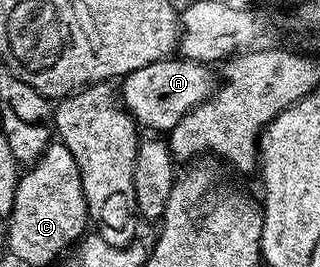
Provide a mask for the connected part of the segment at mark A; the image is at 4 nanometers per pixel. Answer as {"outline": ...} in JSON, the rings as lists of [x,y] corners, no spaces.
{"outline":[[[168,57],[161,61],[153,61],[153,65],[144,65],[141,69],[122,76],[121,102],[131,112],[131,118],[140,128],[148,127],[151,130],[148,132],[151,133],[170,133],[177,125],[177,121],[185,117],[185,113],[189,113],[197,104],[207,100],[211,92],[215,90],[217,79],[211,76],[211,71],[212,68],[206,63],[198,63],[182,57]]]}

